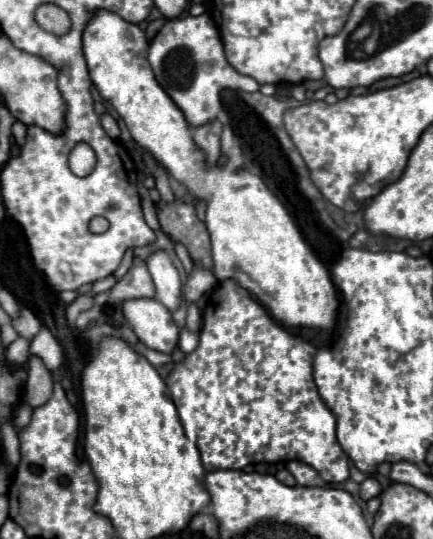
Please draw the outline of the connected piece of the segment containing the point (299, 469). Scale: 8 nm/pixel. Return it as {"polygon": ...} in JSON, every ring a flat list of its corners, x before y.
{"polygon":[[292,460,292,462,288,462,288,470,292,472,292,476,296,478,296,482,300,486,324,486,324,482,318,478,318,472,304,462]]}

